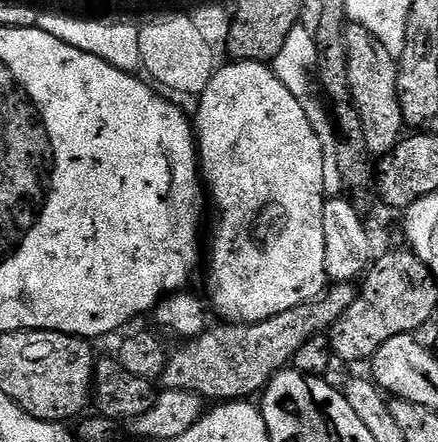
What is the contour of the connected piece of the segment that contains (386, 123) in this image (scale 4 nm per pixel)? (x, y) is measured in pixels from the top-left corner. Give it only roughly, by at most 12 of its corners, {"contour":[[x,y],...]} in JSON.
{"contour":[[345,28],[349,84],[370,156],[403,138],[398,60]]}

